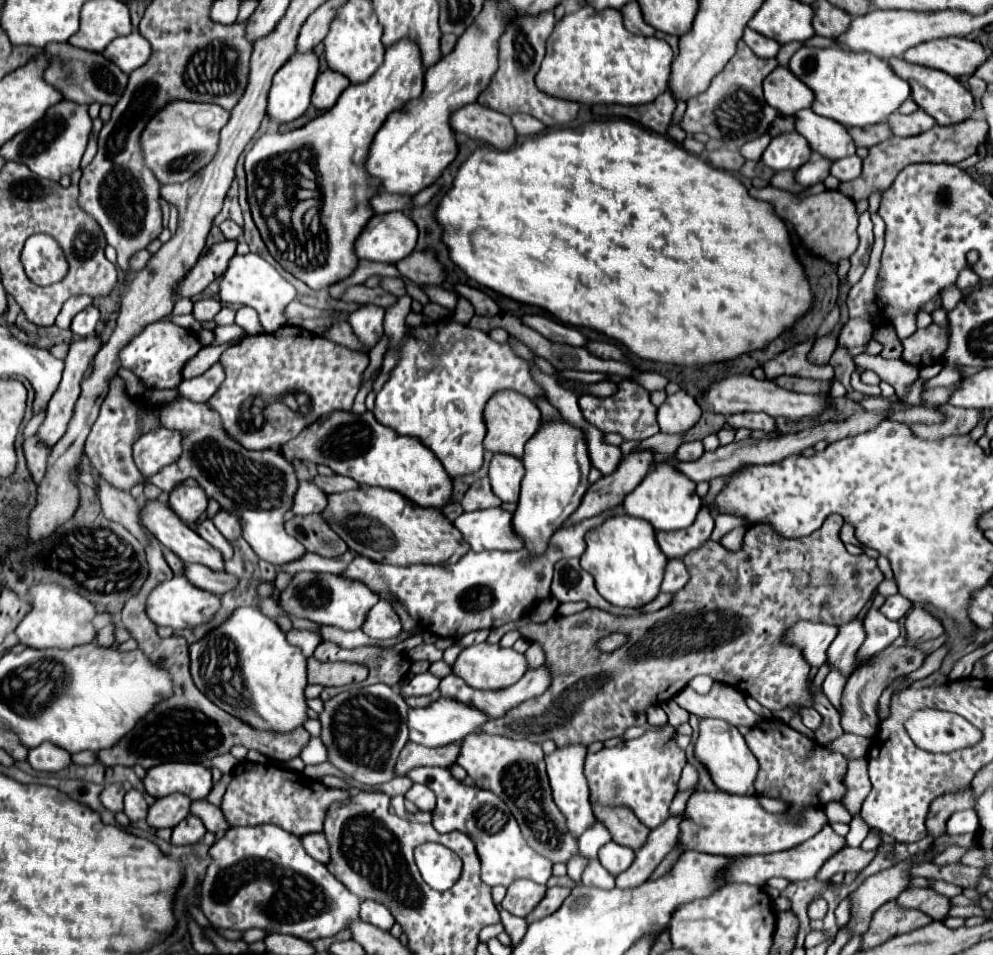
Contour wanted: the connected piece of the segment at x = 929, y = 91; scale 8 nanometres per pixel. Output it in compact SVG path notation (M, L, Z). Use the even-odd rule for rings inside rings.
M902 57L888 59L888 65L892 67L892 71L898 77L908 81L910 97L914 99L914 103L920 109L924 109L928 115L932 115L938 125L952 125L952 123L960 123L960 121L966 121L968 117L972 117L972 113L976 109L974 99L952 75L948 75L944 71L938 71L938 69L922 67L922 65L912 65L912 63L904 61Z

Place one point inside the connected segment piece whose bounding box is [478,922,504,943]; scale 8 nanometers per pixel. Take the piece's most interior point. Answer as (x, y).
(491, 931)

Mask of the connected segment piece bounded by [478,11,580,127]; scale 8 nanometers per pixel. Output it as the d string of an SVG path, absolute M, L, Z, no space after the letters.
M542 13L538 17L528 17L528 15L516 15L506 33L500 37L500 67L496 75L492 77L488 89L478 97L480 105L486 105L490 109L496 109L498 113L504 115L514 115L514 113L528 113L536 119L540 119L546 127L566 127L570 121L574 121L578 113L578 103L572 101L562 101L556 97L550 97L542 91L538 91L534 83L534 75L540 69L540 63L544 59L544 45L546 39L550 37L554 29L554 13Z

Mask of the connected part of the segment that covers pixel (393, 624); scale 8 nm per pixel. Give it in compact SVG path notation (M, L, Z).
M380 599L368 611L368 615L364 619L364 625L360 629L372 639L386 641L386 639L396 637L402 631L402 625L400 625L400 619L398 619L396 611L392 609L392 605L388 605L388 601Z

